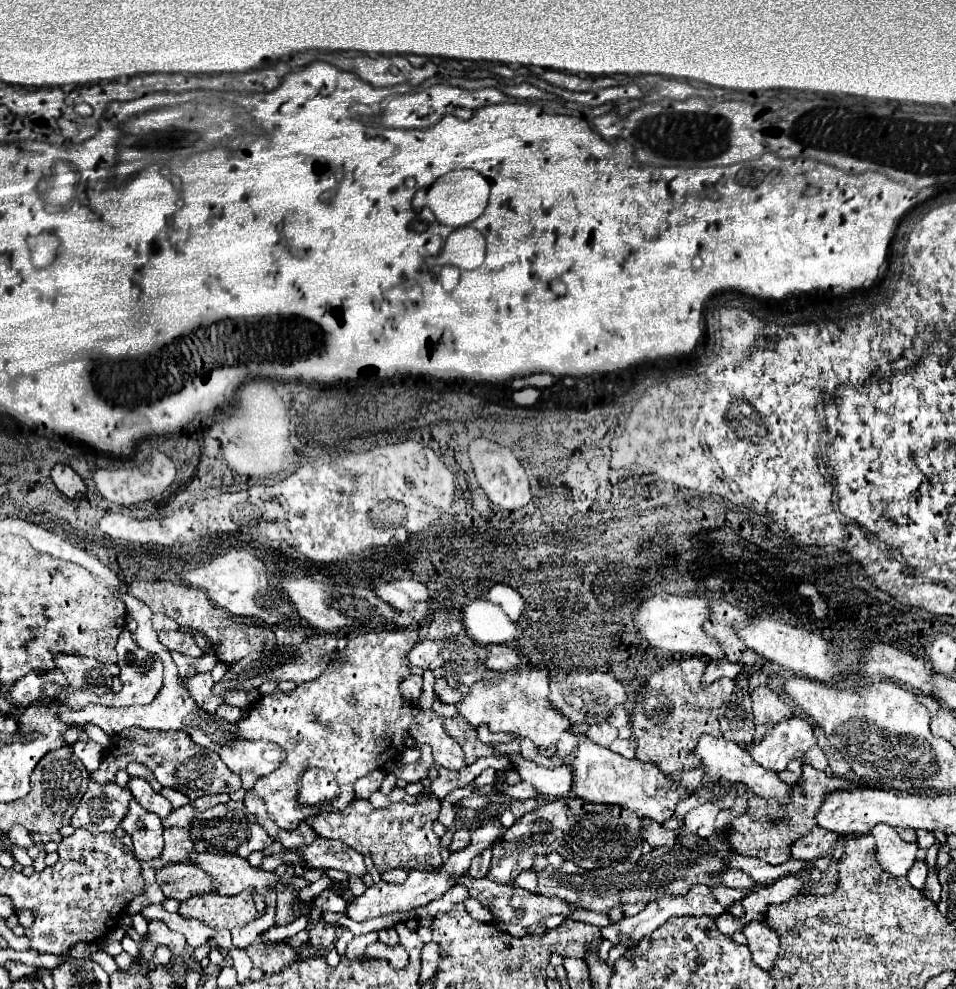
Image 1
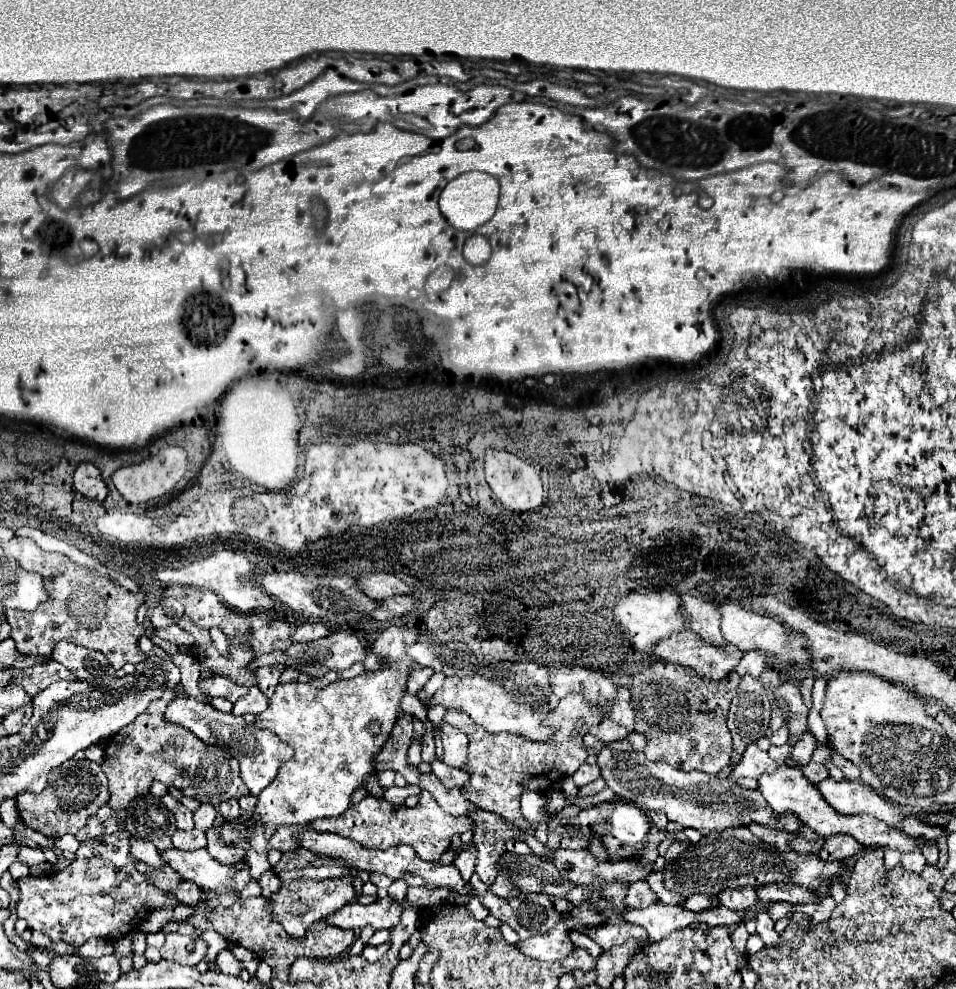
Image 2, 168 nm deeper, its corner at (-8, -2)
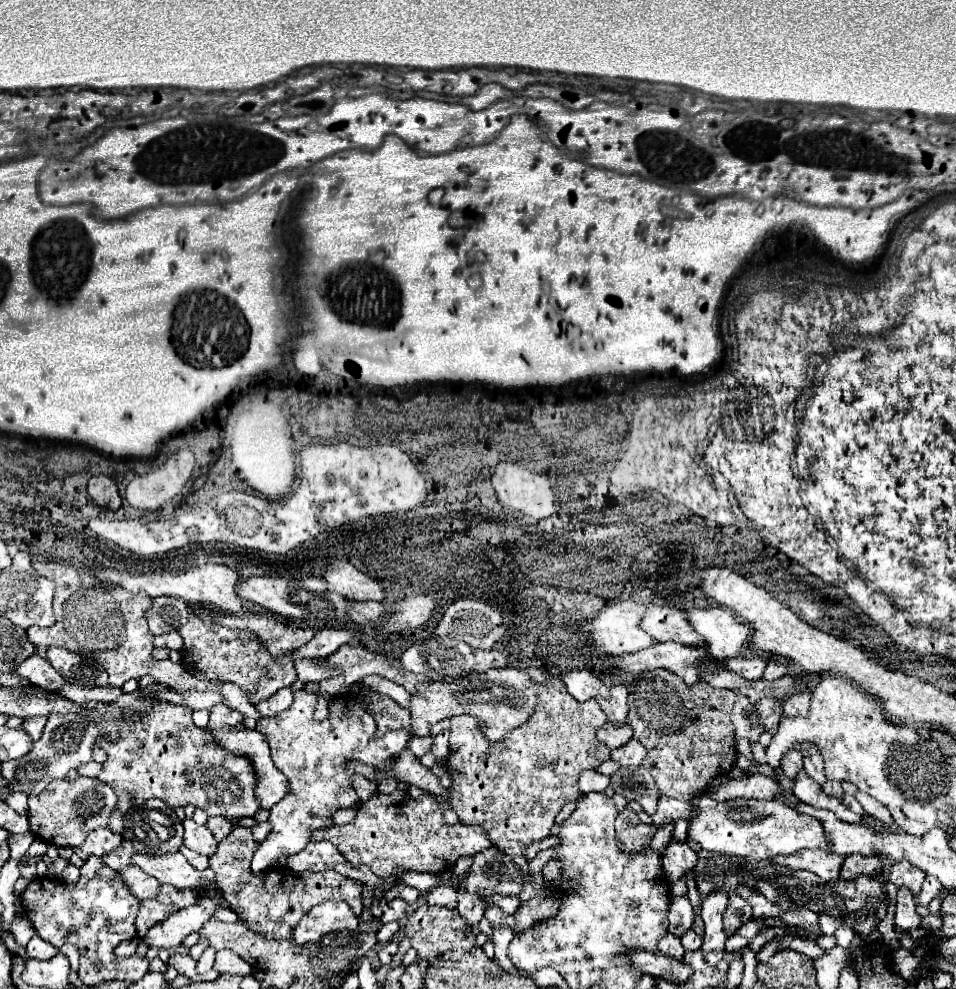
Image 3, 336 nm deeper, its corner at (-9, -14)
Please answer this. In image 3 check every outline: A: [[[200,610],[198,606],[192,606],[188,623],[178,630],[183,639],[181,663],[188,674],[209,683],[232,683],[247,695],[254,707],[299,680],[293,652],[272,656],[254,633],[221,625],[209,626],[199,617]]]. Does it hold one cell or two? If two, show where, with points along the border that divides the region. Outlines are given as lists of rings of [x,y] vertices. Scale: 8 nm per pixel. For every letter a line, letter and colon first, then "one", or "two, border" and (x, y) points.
A: one

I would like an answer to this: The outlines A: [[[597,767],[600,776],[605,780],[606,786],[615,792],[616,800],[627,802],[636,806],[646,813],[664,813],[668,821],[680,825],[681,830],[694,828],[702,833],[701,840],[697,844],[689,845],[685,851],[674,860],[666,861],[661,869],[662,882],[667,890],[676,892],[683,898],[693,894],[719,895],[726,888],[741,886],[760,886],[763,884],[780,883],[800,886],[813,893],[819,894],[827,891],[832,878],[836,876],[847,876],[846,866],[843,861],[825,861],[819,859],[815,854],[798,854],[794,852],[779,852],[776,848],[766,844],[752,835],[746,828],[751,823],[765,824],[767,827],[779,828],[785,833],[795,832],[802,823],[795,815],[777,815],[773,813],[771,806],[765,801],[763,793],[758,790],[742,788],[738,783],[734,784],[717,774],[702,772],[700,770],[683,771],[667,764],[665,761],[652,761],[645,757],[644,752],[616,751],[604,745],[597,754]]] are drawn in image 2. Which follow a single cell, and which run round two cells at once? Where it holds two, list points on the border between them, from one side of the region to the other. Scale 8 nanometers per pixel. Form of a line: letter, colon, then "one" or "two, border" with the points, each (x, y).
A: two, border (745, 827), (726, 828), (702, 836)

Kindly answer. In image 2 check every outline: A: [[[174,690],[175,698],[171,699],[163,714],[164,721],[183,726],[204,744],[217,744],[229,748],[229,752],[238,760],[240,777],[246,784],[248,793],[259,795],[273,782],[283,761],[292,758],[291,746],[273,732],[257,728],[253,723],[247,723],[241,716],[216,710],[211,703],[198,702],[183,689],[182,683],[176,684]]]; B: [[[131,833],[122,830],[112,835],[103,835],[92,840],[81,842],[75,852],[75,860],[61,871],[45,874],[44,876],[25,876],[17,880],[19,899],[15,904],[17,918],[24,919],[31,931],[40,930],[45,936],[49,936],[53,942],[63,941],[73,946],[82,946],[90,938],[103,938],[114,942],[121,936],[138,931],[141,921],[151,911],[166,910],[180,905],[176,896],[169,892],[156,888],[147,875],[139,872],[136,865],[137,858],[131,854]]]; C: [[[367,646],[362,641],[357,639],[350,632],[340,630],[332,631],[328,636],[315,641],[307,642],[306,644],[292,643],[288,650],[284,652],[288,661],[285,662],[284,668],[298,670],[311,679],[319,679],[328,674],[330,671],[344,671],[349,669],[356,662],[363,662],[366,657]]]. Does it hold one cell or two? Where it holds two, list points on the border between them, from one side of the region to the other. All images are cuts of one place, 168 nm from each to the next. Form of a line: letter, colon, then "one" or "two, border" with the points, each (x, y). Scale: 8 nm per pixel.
A: one
B: one
C: one

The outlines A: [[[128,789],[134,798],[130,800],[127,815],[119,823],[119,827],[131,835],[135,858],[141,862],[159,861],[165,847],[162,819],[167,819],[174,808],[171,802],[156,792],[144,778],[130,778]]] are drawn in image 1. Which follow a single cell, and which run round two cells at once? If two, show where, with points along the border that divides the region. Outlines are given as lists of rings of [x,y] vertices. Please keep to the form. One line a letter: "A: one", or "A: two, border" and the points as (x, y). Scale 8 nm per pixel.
A: two, border (134, 796), (146, 809), (154, 812), (161, 819)

